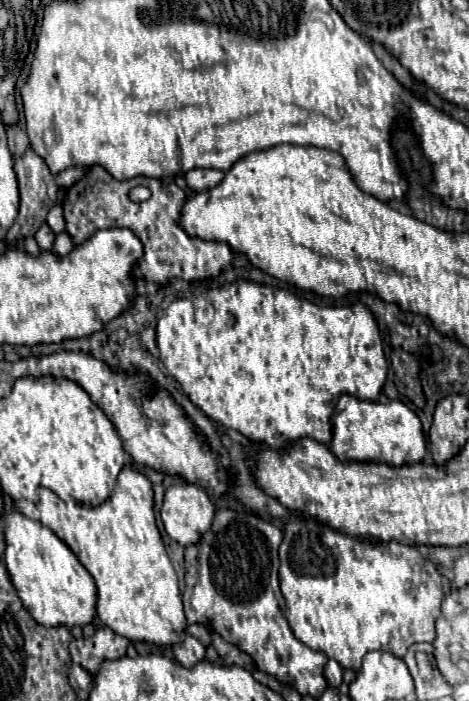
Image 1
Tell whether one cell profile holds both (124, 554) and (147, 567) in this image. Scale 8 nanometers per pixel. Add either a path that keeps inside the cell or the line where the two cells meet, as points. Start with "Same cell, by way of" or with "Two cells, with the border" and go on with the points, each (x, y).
Same cell, by way of (143, 562)

